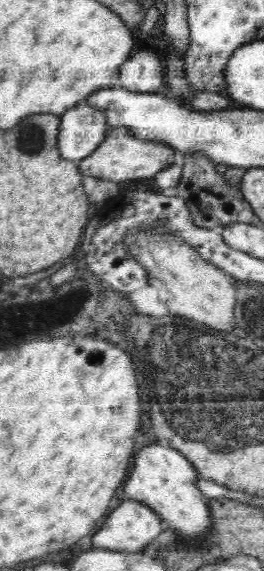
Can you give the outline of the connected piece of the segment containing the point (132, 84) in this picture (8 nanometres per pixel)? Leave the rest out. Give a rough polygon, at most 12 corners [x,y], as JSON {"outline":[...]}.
{"outline":[[138,51],[121,65],[121,86],[138,93],[164,90],[164,62]]}

